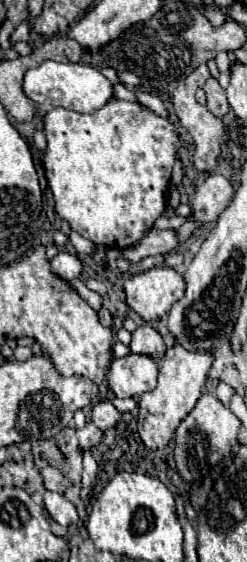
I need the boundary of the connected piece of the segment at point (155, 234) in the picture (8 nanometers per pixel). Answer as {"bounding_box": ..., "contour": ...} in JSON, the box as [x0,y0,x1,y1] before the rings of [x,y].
{"bounding_box":[121,229,179,261],"contour":[[[151,229],[145,233],[145,237],[123,249],[121,255],[129,261],[141,261],[143,257],[149,257],[149,255],[165,255],[169,251],[173,251],[175,247],[179,245],[179,239],[177,239],[177,231],[175,229]]]}

